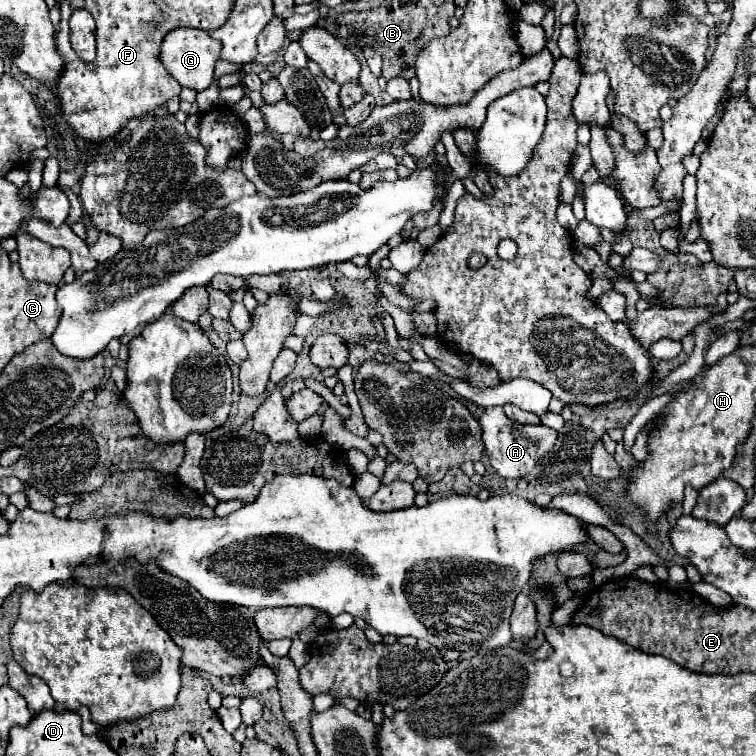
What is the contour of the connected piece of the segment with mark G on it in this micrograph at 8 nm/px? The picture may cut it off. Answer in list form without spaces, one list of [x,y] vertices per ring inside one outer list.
[[[188,27],[170,31],[166,39],[162,39],[162,47],[160,47],[162,65],[166,67],[170,77],[174,77],[182,87],[188,87],[194,91],[202,91],[212,83],[218,53],[220,53],[220,45],[216,43],[216,39],[212,39],[206,31],[188,29]]]

